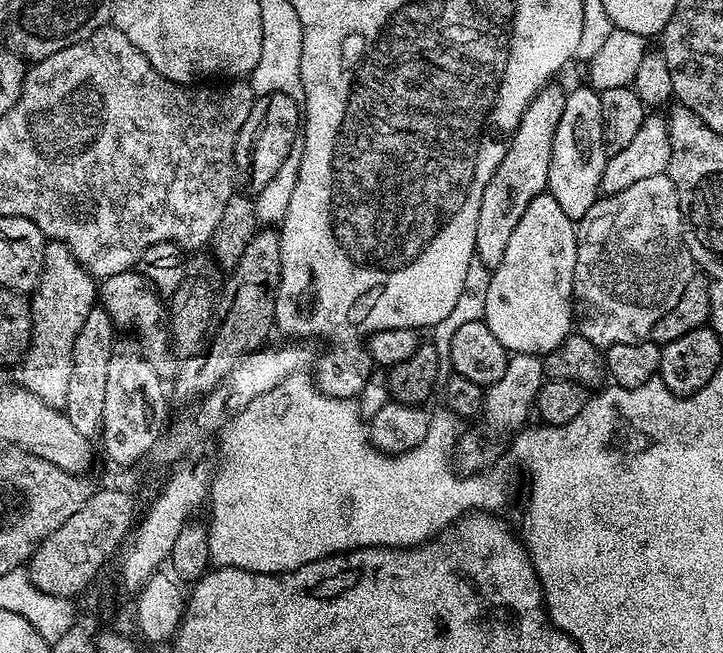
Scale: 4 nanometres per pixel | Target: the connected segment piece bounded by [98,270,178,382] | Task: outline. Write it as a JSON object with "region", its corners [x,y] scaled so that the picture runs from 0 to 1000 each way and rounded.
{"region":[[[192,415],[142,424],[136,435],[136,466],[147,475],[147,481],[152,484],[162,504],[184,502],[194,513],[194,521],[191,519],[194,538],[216,562],[219,574],[228,583],[242,583],[246,557],[235,538],[235,478],[216,443],[194,421]]]}

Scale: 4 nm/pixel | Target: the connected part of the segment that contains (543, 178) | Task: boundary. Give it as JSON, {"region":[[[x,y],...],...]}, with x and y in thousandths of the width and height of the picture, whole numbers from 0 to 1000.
{"region":[[[763,126],[736,152],[703,217],[703,228],[689,260],[683,260],[672,291],[667,291],[667,315],[661,322],[658,348],[657,397],[678,413],[687,410],[694,401],[694,389],[700,389],[700,371],[705,371],[705,357],[711,354],[711,346],[716,346],[716,334],[722,334],[728,315],[757,289],[766,199],[777,175],[781,145],[781,136],[775,136],[769,126]]]}

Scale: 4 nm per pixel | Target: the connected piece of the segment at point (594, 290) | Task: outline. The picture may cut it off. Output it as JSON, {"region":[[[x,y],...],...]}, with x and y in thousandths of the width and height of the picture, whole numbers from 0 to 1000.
{"region":[[[923,266],[906,270],[905,273],[888,273],[882,279],[877,279],[877,285],[866,285],[866,291],[851,294],[846,300],[826,305],[824,312],[816,315],[816,322],[797,343],[799,389],[794,401],[794,438],[791,440],[794,484],[799,492],[799,508],[801,513],[811,518],[811,524],[816,524],[827,534],[838,536],[851,527],[882,524],[900,516],[905,493],[910,493],[910,487],[916,487],[916,481],[921,481],[921,475],[927,475],[927,469],[932,469],[932,462],[938,462],[939,453],[943,452],[943,444],[949,444],[949,432],[954,432],[954,426],[960,421],[957,391],[946,369],[947,348],[946,325],[938,309],[935,286]]]}

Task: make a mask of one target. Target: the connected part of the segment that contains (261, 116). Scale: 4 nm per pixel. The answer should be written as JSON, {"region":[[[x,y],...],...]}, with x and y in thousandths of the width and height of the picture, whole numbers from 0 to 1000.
{"region":[[[373,144],[350,152],[349,167],[333,193],[326,219],[326,262],[331,274],[337,276],[349,286],[358,291],[385,266],[390,248],[396,248],[396,236],[401,236],[401,224],[418,202],[416,161],[396,144]]]}

